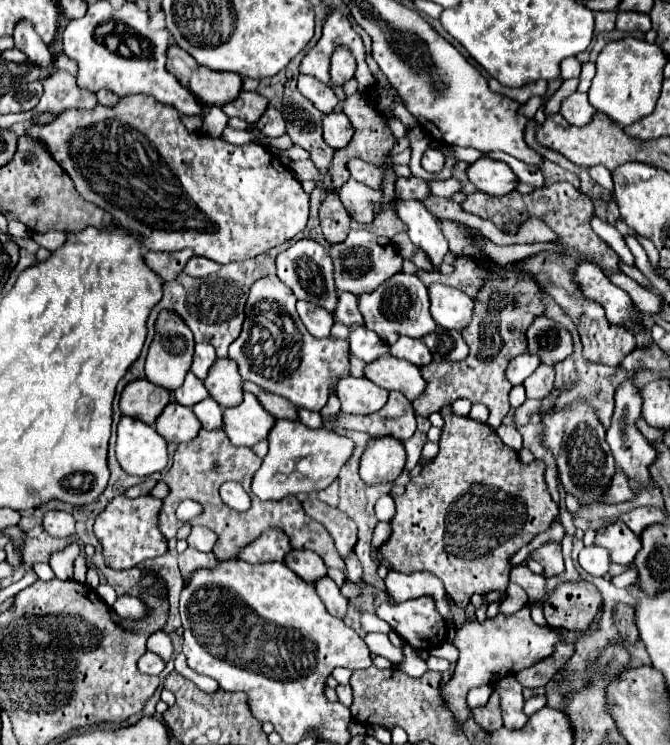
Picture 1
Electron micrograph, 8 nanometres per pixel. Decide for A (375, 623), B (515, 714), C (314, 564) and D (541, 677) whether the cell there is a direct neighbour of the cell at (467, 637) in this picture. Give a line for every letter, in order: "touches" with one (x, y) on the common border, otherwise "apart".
A: apart
B: touches (502, 677)
C: apart
D: touches (539, 660)

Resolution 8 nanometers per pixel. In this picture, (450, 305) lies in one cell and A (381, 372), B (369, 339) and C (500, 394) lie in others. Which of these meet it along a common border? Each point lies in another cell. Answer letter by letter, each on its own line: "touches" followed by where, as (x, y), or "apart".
A: apart
B: apart
C: touches (472, 315)

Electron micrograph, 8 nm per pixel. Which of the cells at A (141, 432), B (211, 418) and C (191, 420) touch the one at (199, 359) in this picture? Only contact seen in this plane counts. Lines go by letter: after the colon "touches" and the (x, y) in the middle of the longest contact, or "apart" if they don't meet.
A: apart
B: apart
C: apart

